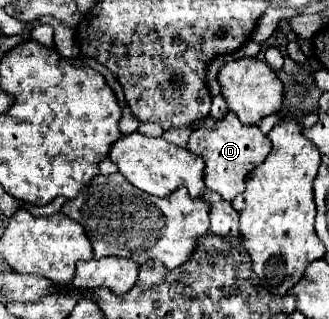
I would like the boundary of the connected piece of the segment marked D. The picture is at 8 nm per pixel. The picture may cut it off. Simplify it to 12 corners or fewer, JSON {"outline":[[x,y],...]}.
{"outline":[[201,120],[187,150],[205,184],[231,202],[271,152],[257,126]]}

